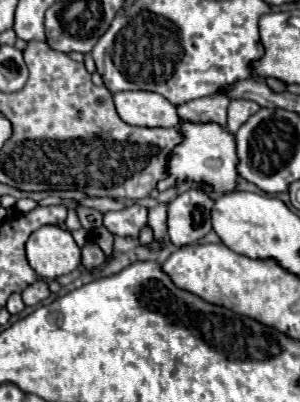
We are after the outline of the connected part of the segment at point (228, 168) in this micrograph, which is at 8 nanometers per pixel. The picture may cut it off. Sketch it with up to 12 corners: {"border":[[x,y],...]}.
{"border":[[183,121],[165,191],[195,181],[237,187],[237,143],[213,121]]}

